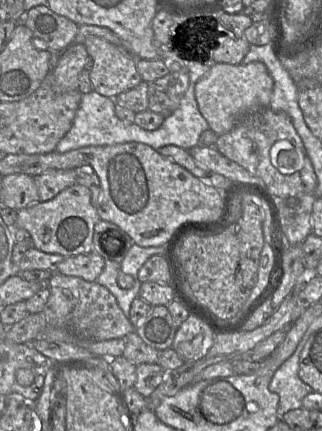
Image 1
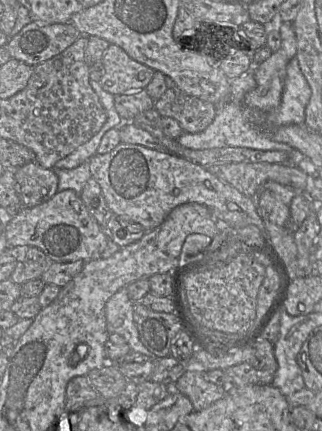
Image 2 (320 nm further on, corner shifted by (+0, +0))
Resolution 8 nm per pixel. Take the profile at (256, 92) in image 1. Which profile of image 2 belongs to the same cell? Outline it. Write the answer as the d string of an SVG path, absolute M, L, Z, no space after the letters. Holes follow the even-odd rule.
M277 21L281 47L258 66L253 67L256 86L243 101L247 108L261 112L275 110L281 101L289 61L296 56L297 42L291 22Z

